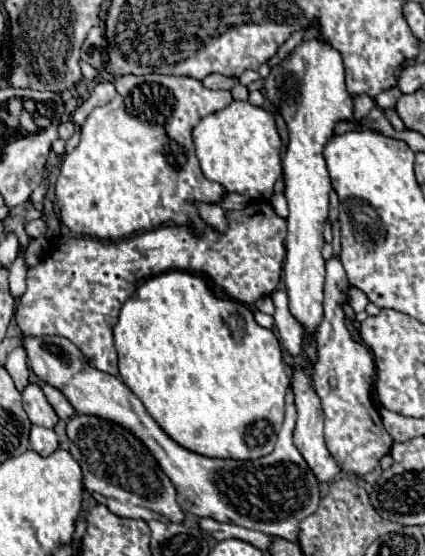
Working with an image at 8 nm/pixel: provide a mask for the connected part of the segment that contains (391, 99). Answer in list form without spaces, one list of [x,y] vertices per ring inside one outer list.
[[[391,88],[391,90],[383,92],[383,94],[379,94],[379,98],[375,98],[375,102],[377,102],[379,108],[385,110],[385,108],[395,108],[399,98],[401,98],[401,90],[399,88]]]

